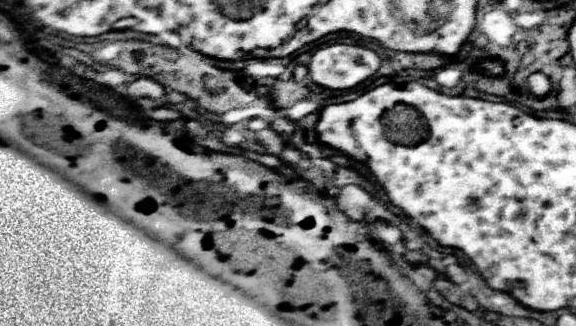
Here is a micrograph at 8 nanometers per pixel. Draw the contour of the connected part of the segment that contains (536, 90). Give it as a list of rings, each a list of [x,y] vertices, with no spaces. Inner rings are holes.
[[[531,74],[527,78],[527,88],[529,92],[535,96],[535,98],[545,98],[549,92],[551,92],[551,80],[545,76],[545,74]],[[545,88],[547,88],[547,94],[545,94]]]

